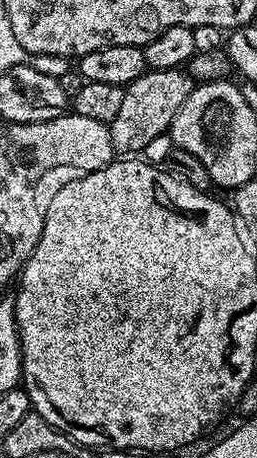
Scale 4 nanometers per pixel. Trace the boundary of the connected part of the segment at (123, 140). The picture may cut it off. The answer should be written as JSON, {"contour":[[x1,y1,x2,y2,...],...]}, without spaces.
{"contour":[[155,69,142,73,140,79,125,86,124,104,120,106,116,119,109,122,115,150,122,155,138,155,152,139,169,133,176,111,184,107,184,99,188,99,195,84,189,72,182,69]]}

